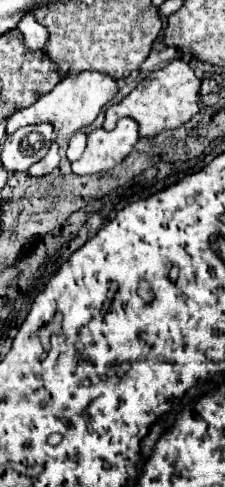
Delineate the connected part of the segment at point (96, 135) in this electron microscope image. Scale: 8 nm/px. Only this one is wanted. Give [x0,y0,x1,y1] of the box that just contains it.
[72,118,138,176]

